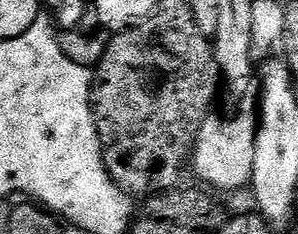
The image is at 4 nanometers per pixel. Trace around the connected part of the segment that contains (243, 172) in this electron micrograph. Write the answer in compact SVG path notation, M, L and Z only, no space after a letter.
M254 113L239 114L236 118L208 117L199 130L199 139L193 151L193 170L208 187L219 190L239 190L248 185L255 159L255 131L257 118Z

